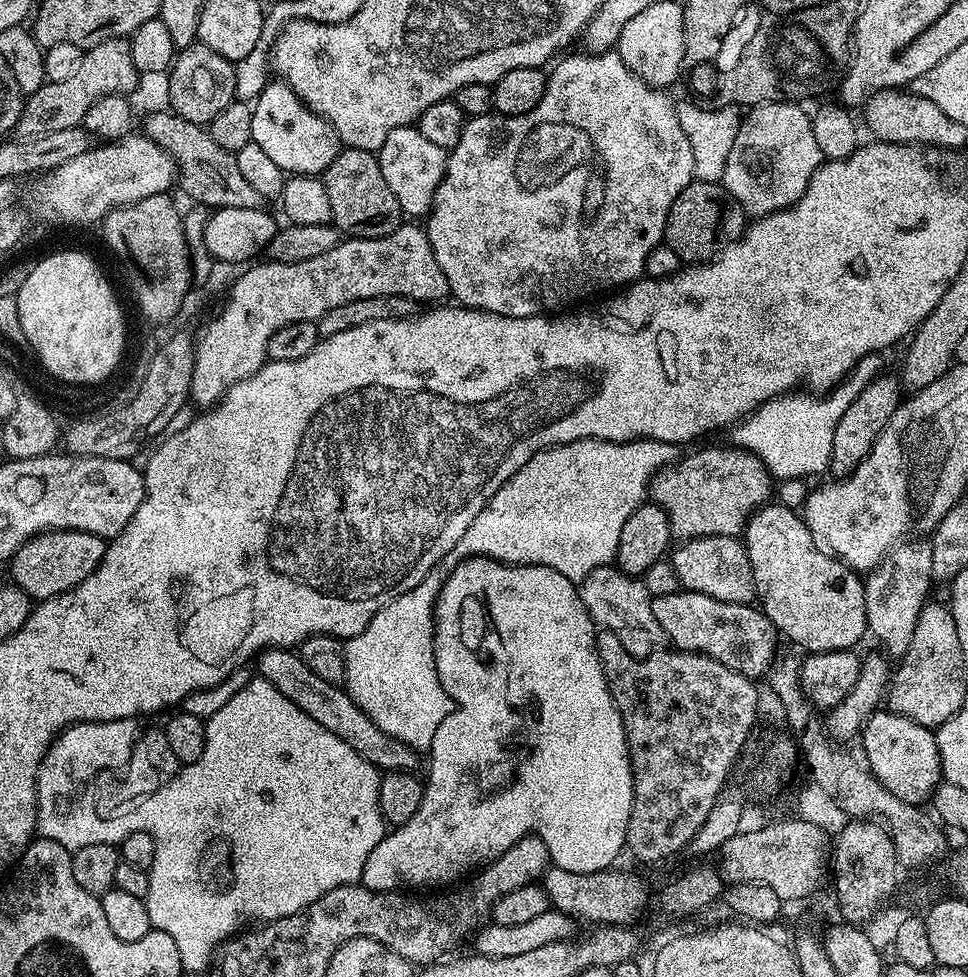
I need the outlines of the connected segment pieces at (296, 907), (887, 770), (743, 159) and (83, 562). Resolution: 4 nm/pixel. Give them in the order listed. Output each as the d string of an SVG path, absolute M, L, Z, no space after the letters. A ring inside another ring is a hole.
M246 666L236 670L218 686L188 696L182 708L189 715L206 720L204 725L206 746L202 750L202 758L198 758L198 762L193 764L183 765L176 777L170 782L166 782L166 786L162 786L156 792L151 792L143 799L137 793L125 794L120 791L122 782L118 776L115 776L116 773L119 775L121 770L127 767L133 742L138 735L138 727L135 726L137 723L133 719L107 720L97 724L71 724L66 731L60 733L48 748L48 753L44 756L44 761L40 764L36 775L37 833L43 839L58 842L69 850L95 844L119 846L126 838L126 834L135 832L150 834L150 838L154 838L154 848L164 848L164 872L156 872L156 888L204 888L210 892L218 892L228 886L232 892L232 900L220 902L220 920L228 920L228 928L233 928L230 930L232 936L237 935L242 926L249 922L267 922L286 918L290 914L300 912L306 906L310 906L330 890L359 881L370 850L374 850L374 846L378 846L380 839L386 835L386 821L378 806L381 773L374 765L366 762L354 750L350 750L350 746L346 746L346 742L342 742L342 738L338 738L338 734L330 734L330 730L318 726L318 722L314 722L314 718L310 718L310 714L300 712L298 706L294 706L294 702L290 702L290 698L284 697L279 690L274 690L270 681L254 678L253 671ZM172 856L196 856L196 864L204 864L204 874L172 872Z
M891 710L873 712L862 729L866 767L883 788L890 790L894 798L902 798L907 804L923 805L931 797L942 780L940 755L936 745L936 733L924 728L905 716Z
M781 102L778 104L757 104L752 112L740 121L738 138L734 138L734 147L730 149L730 158L726 158L724 171L724 189L738 201L749 217L759 218L769 216L783 208L791 208L802 198L808 180L820 169L822 157L818 150L818 142L814 139L814 126L811 115L803 112L796 102Z
M74 530L44 532L41 536L31 536L12 556L10 561L10 567L12 567L11 583L24 591L33 601L49 600L74 586L78 586L78 582L82 582L90 574L94 574L94 570L102 562L105 547L106 541L102 537Z

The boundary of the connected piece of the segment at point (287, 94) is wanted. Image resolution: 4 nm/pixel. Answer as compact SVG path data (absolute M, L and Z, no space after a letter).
M279 78L265 84L260 97L252 104L252 143L262 146L262 151L284 173L293 176L320 176L342 150L334 126L307 108L298 94Z

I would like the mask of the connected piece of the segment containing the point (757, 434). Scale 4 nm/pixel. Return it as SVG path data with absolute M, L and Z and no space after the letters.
M876 354L862 358L852 375L827 394L796 390L767 400L757 412L751 412L731 429L731 443L737 448L753 452L768 467L773 477L779 479L780 476L784 480L792 480L795 476L812 476L823 468L827 469L832 463L834 426L838 426L838 418L846 414L850 402L858 398L861 390L881 375L880 359Z

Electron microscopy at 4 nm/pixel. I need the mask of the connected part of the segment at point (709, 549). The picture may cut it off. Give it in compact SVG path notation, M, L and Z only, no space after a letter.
M696 536L693 540L677 543L671 549L670 563L681 589L710 594L710 598L718 598L718 602L752 604L756 600L754 570L750 570L750 558L744 549L743 539L735 536Z

